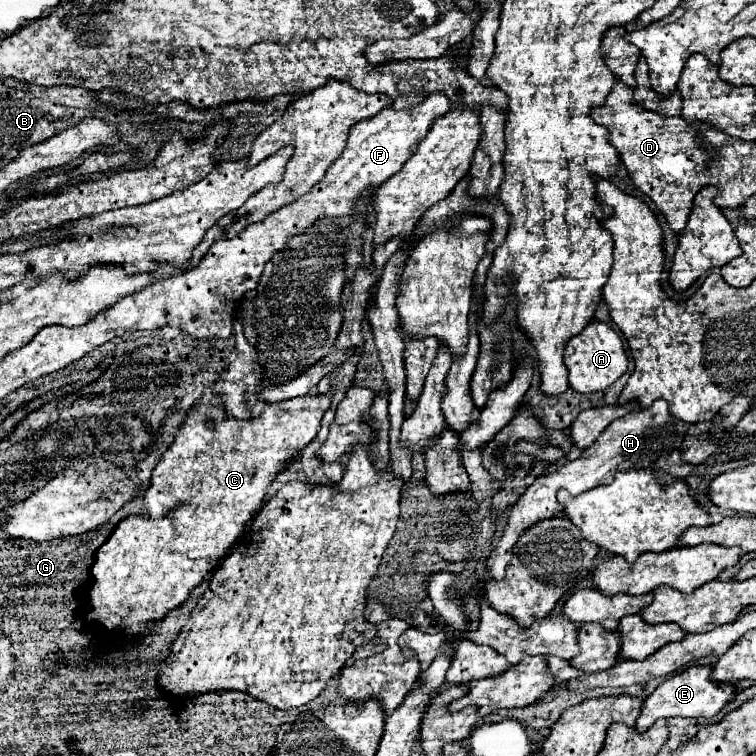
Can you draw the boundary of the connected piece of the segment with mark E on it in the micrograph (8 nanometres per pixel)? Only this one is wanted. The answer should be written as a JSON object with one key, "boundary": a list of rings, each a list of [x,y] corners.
{"boundary":[[[689,666],[683,672],[673,674],[671,678],[661,682],[659,688],[649,698],[643,700],[643,708],[635,722],[635,730],[639,734],[643,734],[659,718],[667,720],[667,718],[699,718],[699,716],[711,718],[711,716],[715,716],[735,696],[735,688],[733,688],[733,684],[723,684],[723,682],[711,680],[709,674],[711,674],[709,666]]]}

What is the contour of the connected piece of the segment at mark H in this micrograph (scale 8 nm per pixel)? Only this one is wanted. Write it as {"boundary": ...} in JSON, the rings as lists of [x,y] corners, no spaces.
{"boundary":[[[655,400],[655,404],[647,410],[637,410],[637,412],[629,412],[623,418],[615,420],[615,424],[611,424],[607,428],[607,432],[603,432],[595,444],[587,450],[583,450],[583,454],[575,460],[569,460],[567,464],[561,464],[553,470],[543,472],[527,490],[525,494],[515,502],[511,516],[507,520],[503,538],[499,540],[495,552],[487,558],[487,570],[491,574],[491,578],[501,580],[505,576],[505,566],[509,564],[511,558],[511,550],[519,538],[519,534],[533,526],[535,522],[543,520],[543,518],[553,518],[559,516],[563,512],[561,504],[555,498],[555,492],[559,488],[569,490],[573,496],[591,490],[595,486],[601,484],[611,484],[613,476],[617,470],[629,470],[629,468],[651,468],[661,456],[671,454],[673,450],[679,450],[685,436],[687,436],[687,426],[685,422],[673,418],[669,414],[669,406],[665,400]]]}

